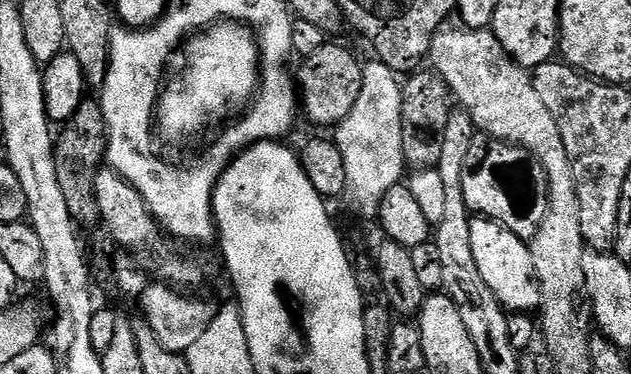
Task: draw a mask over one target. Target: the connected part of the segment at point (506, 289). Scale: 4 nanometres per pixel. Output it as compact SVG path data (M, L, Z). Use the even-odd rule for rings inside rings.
M482 216L472 217L469 231L473 257L480 269L481 279L485 280L500 304L511 312L538 311L543 305L543 297L533 268L530 245L509 232L502 222L492 222Z

